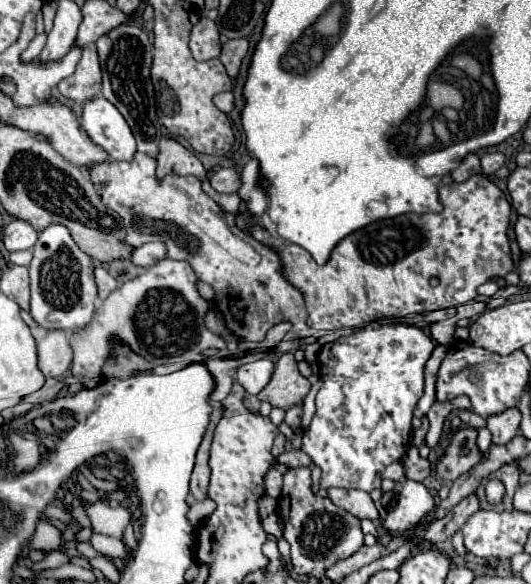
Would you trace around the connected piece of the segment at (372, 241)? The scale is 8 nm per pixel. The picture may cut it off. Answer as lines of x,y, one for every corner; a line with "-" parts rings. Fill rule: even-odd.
474,174
466,182
452,182
448,186
440,186
438,190
440,202
444,210
440,214
402,214
388,220
372,222
336,244
326,264
306,262
306,250
296,244
284,244
282,238
274,238
260,224
250,224
250,234
270,246
280,256
280,272
282,276
296,286
308,308
308,324
318,330
336,330
336,328
354,328
366,322
374,322
380,318
402,318
406,314
424,314
430,310
450,308
464,304
476,298
476,288
488,282
492,276
504,276
514,270
514,262
508,246
508,220
510,220
510,204
506,194
484,174
-
438,276
440,284
432,286
430,278

